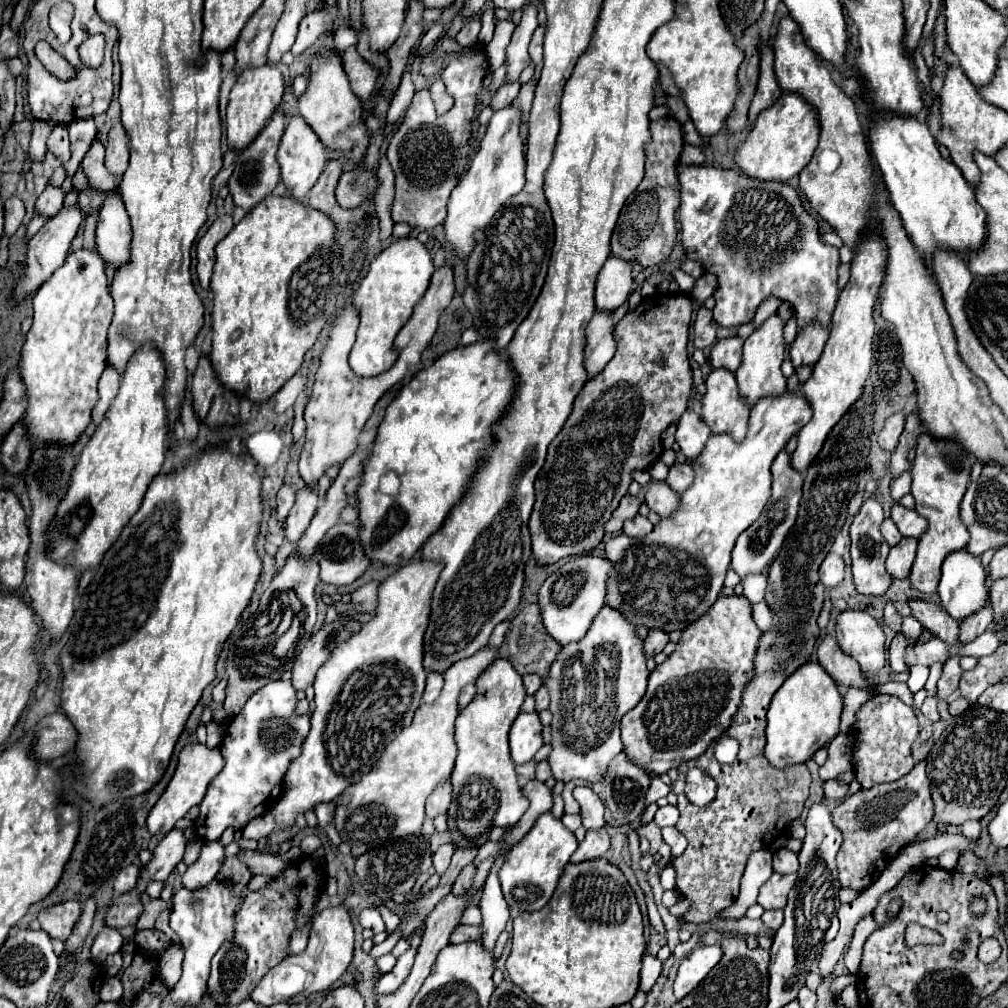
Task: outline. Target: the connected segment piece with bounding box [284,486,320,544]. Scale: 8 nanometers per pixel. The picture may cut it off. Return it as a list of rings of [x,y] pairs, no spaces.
[[[302,486],[300,490],[296,490],[296,504],[290,510],[290,516],[286,518],[286,528],[284,528],[284,536],[288,540],[292,540],[294,544],[298,542],[298,538],[308,528],[312,516],[316,514],[318,502],[320,502],[320,496],[316,488]]]

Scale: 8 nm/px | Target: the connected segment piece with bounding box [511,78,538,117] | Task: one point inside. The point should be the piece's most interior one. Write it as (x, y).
(524, 100)

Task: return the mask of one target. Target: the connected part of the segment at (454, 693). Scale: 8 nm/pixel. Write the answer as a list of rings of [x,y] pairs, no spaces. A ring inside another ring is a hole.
[[[482,648],[474,656],[452,664],[444,672],[444,688],[432,704],[420,704],[414,720],[404,728],[378,758],[378,764],[362,776],[358,784],[350,784],[336,800],[336,830],[342,842],[350,844],[352,856],[376,848],[392,838],[420,834],[424,822],[424,804],[430,792],[444,780],[450,778],[454,768],[454,756],[458,754],[454,742],[454,720],[460,712],[456,698],[468,682],[474,682],[496,658],[492,648]]]

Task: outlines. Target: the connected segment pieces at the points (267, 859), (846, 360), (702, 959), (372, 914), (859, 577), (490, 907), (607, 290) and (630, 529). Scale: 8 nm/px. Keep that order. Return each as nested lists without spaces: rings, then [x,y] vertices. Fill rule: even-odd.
[[[244,850],[244,854],[240,854],[238,852],[238,856],[240,856],[240,860],[244,862],[244,864],[248,864],[246,868],[250,868],[250,872],[252,874],[266,874],[266,876],[278,876],[278,874],[282,874],[284,870],[286,870],[286,862],[282,862],[278,856],[272,856],[272,854],[262,854],[262,852],[258,852],[258,850]]]
[[[878,234],[864,236],[852,260],[850,282],[840,292],[824,354],[814,364],[812,376],[802,386],[804,398],[808,400],[814,414],[812,420],[798,432],[798,448],[794,450],[790,462],[790,466],[798,472],[804,472],[814,462],[814,456],[818,456],[822,444],[826,442],[826,436],[830,434],[830,428],[834,428],[834,424],[838,424],[838,420],[862,396],[872,366],[872,338],[876,332],[872,312],[874,302],[878,298],[878,290],[882,286],[884,266],[886,266],[886,244],[878,240]]]
[[[698,946],[688,954],[676,974],[674,980],[674,994],[678,1000],[682,1000],[688,992],[692,992],[704,978],[706,974],[720,962],[722,958],[722,948],[720,946]]]
[[[366,908],[366,910],[362,910],[362,914],[360,914],[360,924],[362,924],[364,928],[372,928],[374,934],[386,930],[386,924],[384,924],[384,920],[382,920],[382,916],[380,916],[380,912],[378,912],[376,908]]]
[[[868,498],[868,500],[862,504],[860,512],[856,514],[856,518],[854,518],[852,526],[850,526],[850,538],[852,538],[852,548],[850,548],[850,552],[852,552],[854,586],[856,586],[856,590],[858,590],[860,594],[864,594],[864,596],[882,596],[882,594],[888,590],[888,586],[892,584],[892,576],[886,572],[886,566],[884,566],[890,546],[886,544],[886,540],[884,540],[882,534],[880,534],[880,524],[882,524],[882,520],[884,520],[882,506],[880,506],[876,500]]]
[[[498,860],[498,864],[492,868],[490,872],[490,878],[486,880],[486,886],[484,886],[484,892],[482,892],[482,898],[480,898],[480,910],[482,910],[482,942],[484,942],[484,948],[488,952],[494,950],[494,944],[500,936],[500,932],[506,928],[506,922],[510,918],[510,910],[508,910],[508,904],[502,896],[502,890],[500,890],[500,882],[498,882],[498,868],[502,866],[502,860]]]
[[[610,256],[596,280],[596,290],[594,290],[596,310],[614,312],[626,302],[630,290],[632,290],[630,262]]]
[[[634,516],[634,520],[626,520],[624,524],[624,534],[630,538],[644,538],[646,534],[652,532],[652,522],[646,516]]]

